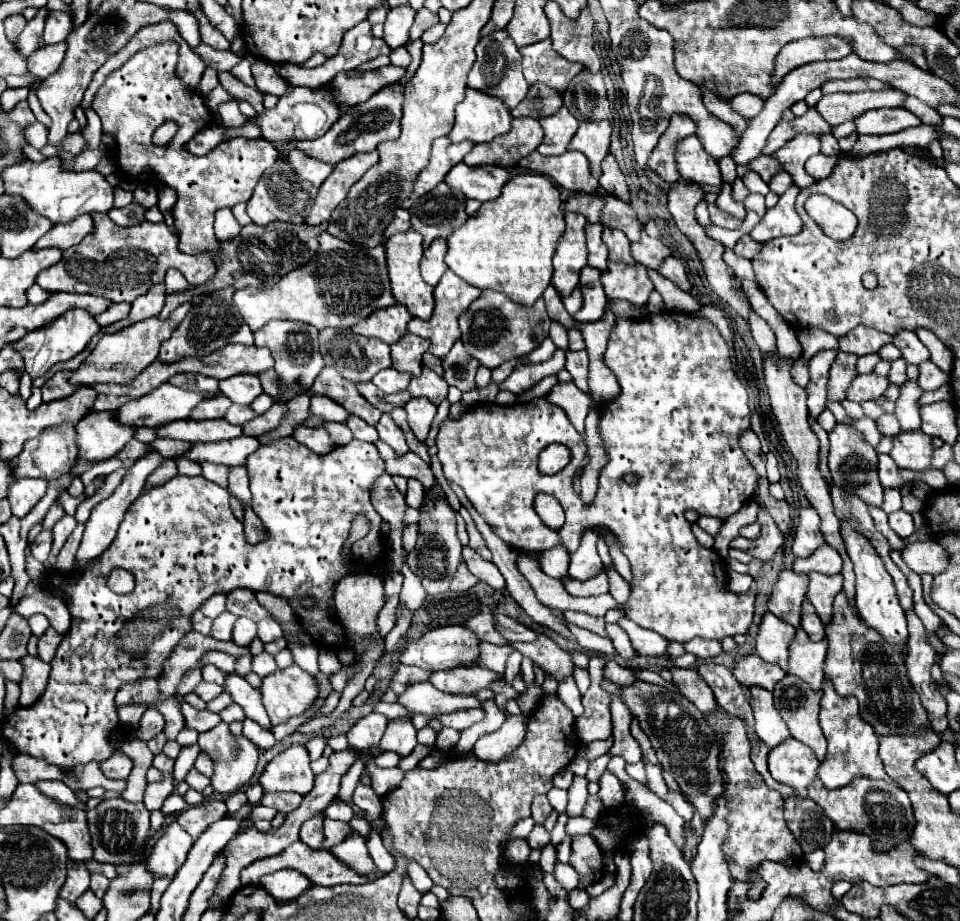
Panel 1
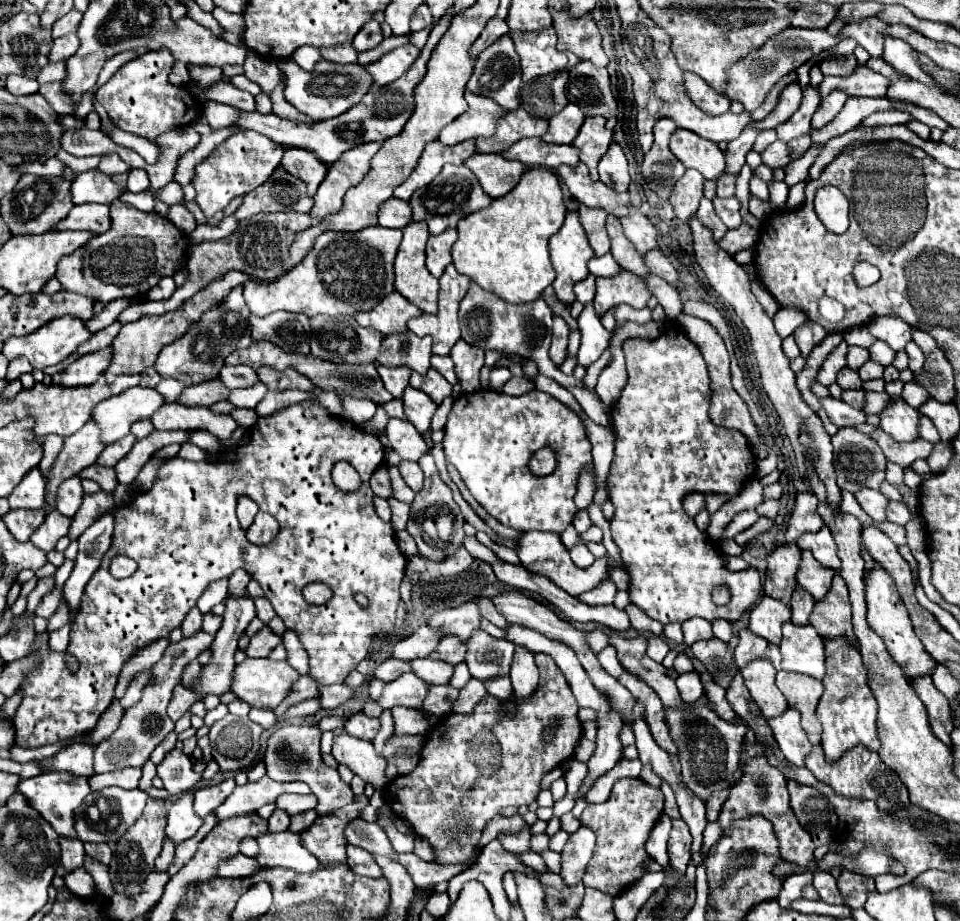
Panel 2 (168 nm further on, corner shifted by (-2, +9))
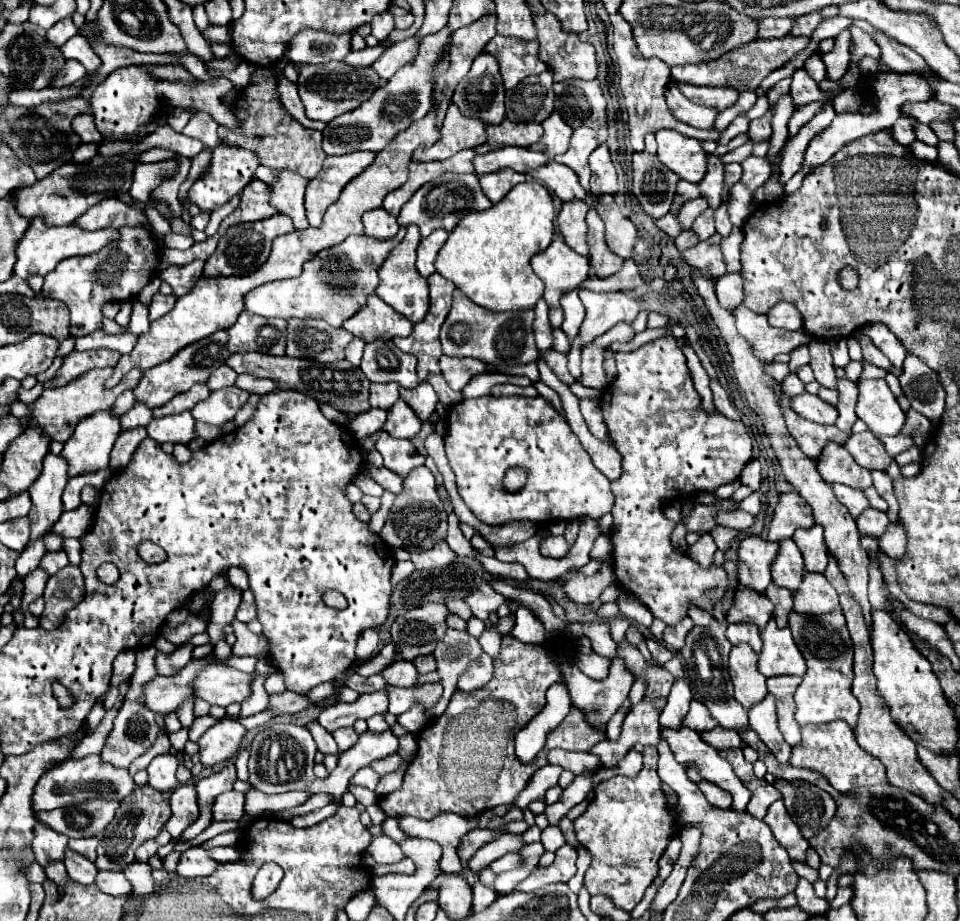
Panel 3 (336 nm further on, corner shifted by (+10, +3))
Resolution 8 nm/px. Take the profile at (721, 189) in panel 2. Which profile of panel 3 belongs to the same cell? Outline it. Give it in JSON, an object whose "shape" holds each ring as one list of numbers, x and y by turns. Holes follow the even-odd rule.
{"shape":[[695,198,695,200,689,200,683,204,681,212,679,212,679,222,681,222,681,228,683,230,689,230,693,220,707,208,707,198]]}

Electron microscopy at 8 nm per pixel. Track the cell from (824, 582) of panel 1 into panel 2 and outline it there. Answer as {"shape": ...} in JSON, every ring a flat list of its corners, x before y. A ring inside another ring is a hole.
{"shape":[[803,550,801,554,801,568,797,570,797,584,801,588,805,588,815,600,823,600,825,594,831,588,831,580,833,580,835,570,823,568,813,554,809,554,809,550]]}

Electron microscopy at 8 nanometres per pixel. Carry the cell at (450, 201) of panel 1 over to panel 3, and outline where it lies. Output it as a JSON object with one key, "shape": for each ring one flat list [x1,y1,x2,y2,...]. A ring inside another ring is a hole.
{"shape":[[445,172,445,174,437,176,435,180,423,184,411,196,411,200,401,208,401,214,397,216,397,222,399,222,399,226,417,224,419,230,421,230,421,236,429,236,431,232,435,232,439,228,451,232,465,214,475,212,475,210,487,210,487,208,491,208,491,202,481,192,481,186,479,186,475,174]]}

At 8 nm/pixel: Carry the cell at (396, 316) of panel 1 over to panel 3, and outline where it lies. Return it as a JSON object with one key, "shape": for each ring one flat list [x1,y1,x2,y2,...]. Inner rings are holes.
{"shape":[[371,294,369,302,355,316,343,322,343,328,363,342,373,342,377,338,391,340,393,336,409,336,413,324,405,316,397,314,377,294]]}

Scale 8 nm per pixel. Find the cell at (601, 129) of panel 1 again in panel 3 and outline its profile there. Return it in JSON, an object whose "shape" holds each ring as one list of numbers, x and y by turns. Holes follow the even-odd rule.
{"shape":[[581,126,581,128,575,128,573,130,573,136,571,136,571,146,565,154,553,158,555,162,559,164,565,164,569,166,575,174,577,174,581,186,590,192,590,178,591,170,589,167,589,154,597,148,597,138,595,138,595,130,587,128,587,126]]}

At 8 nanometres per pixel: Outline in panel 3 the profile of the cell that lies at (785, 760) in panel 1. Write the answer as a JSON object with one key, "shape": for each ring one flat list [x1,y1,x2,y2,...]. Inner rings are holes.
{"shape":[[773,694,765,696,765,702,753,706,749,710,749,726,759,734,759,738,767,744,767,748,775,754,781,764,787,764,791,758,791,746,783,740,777,728,777,708]]}

